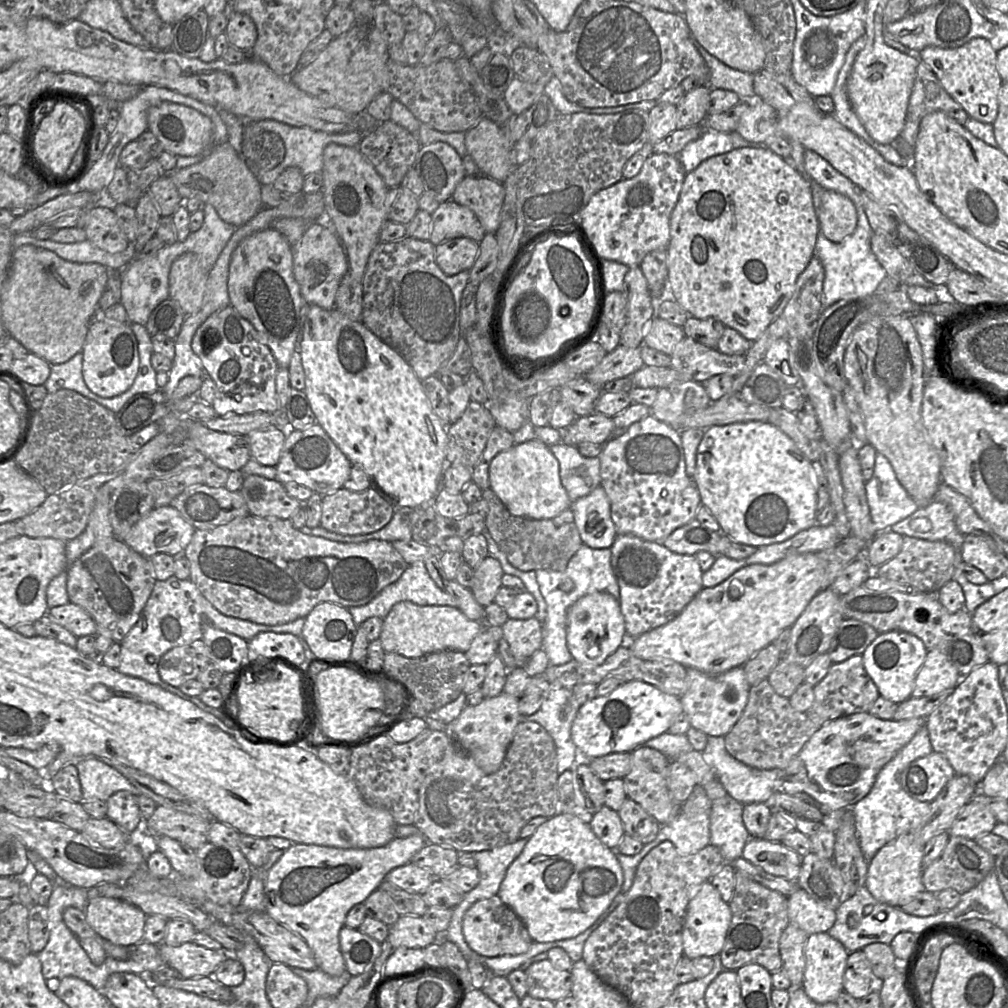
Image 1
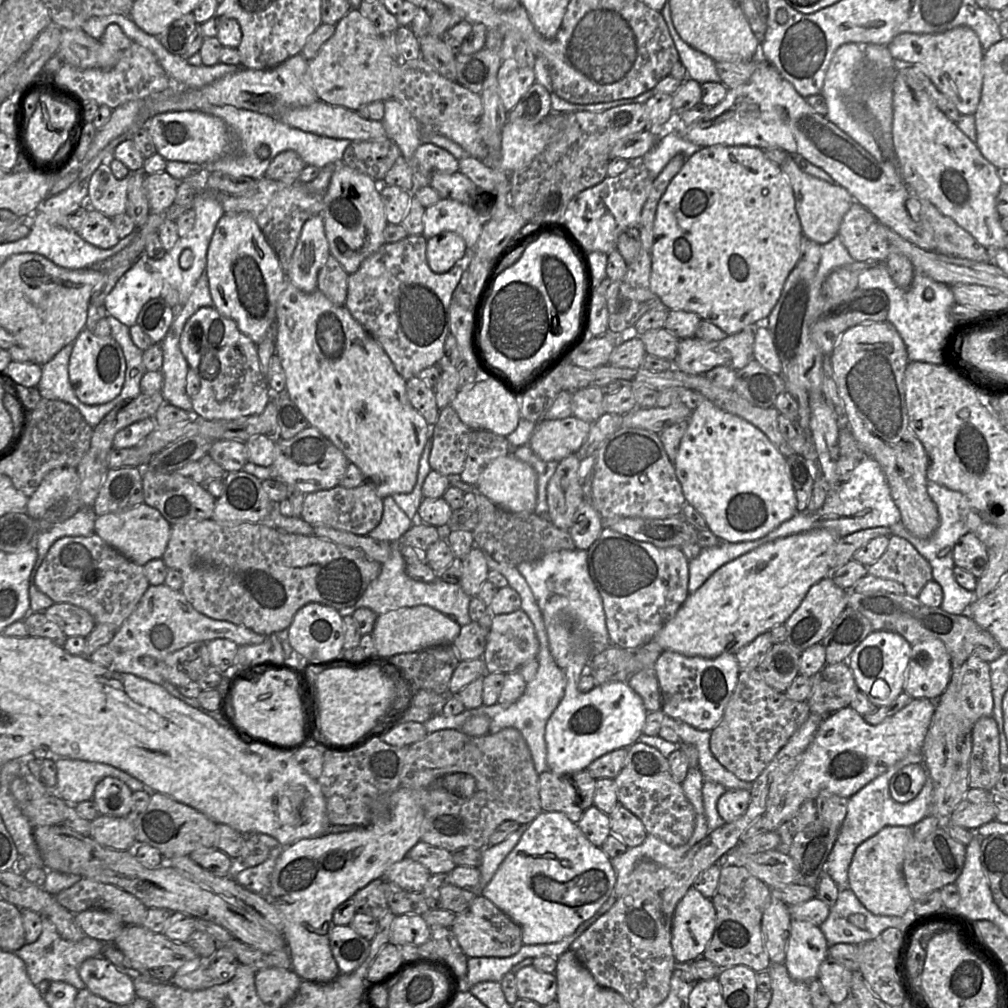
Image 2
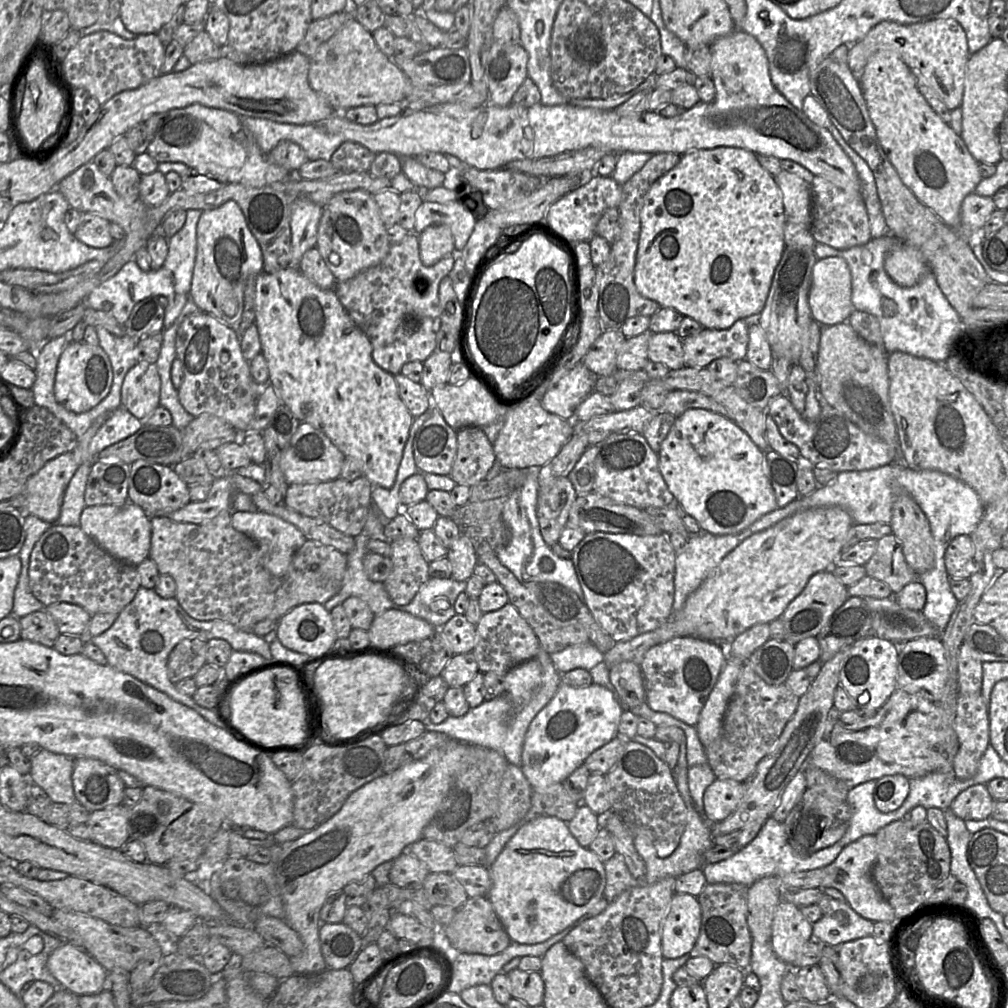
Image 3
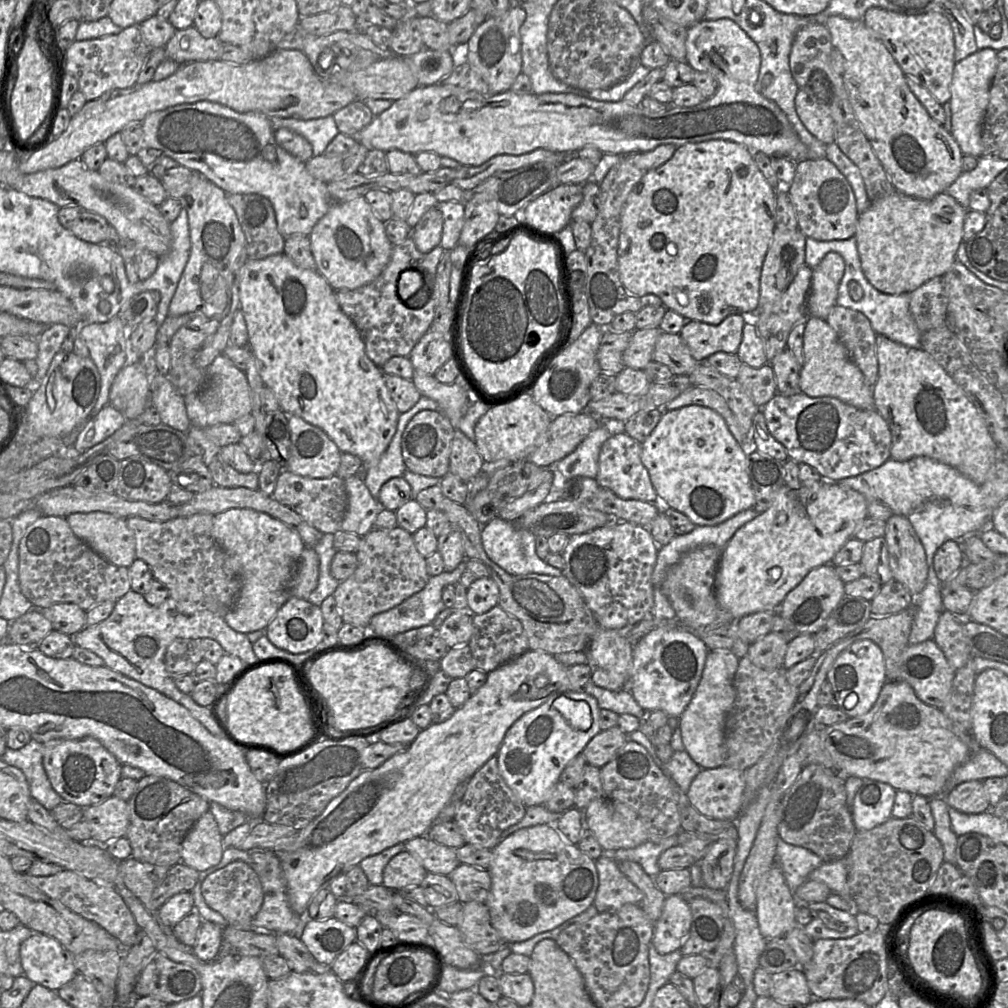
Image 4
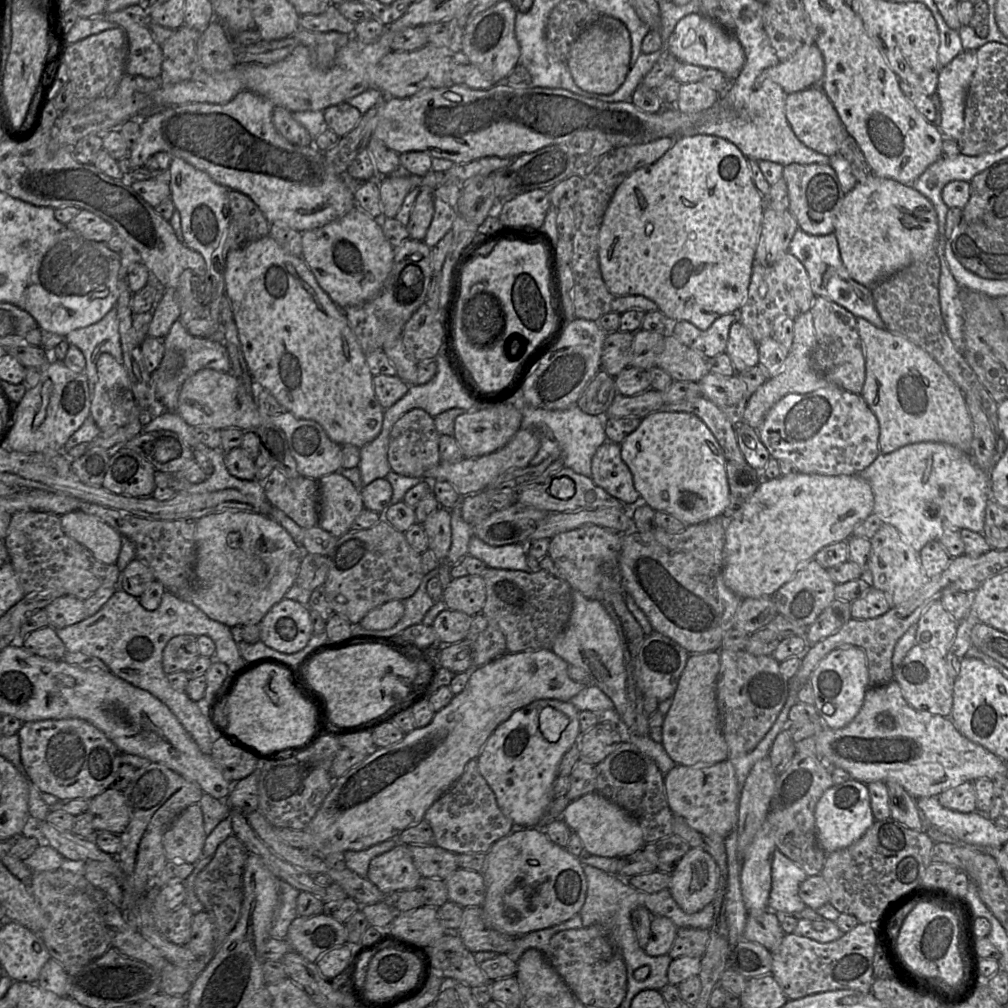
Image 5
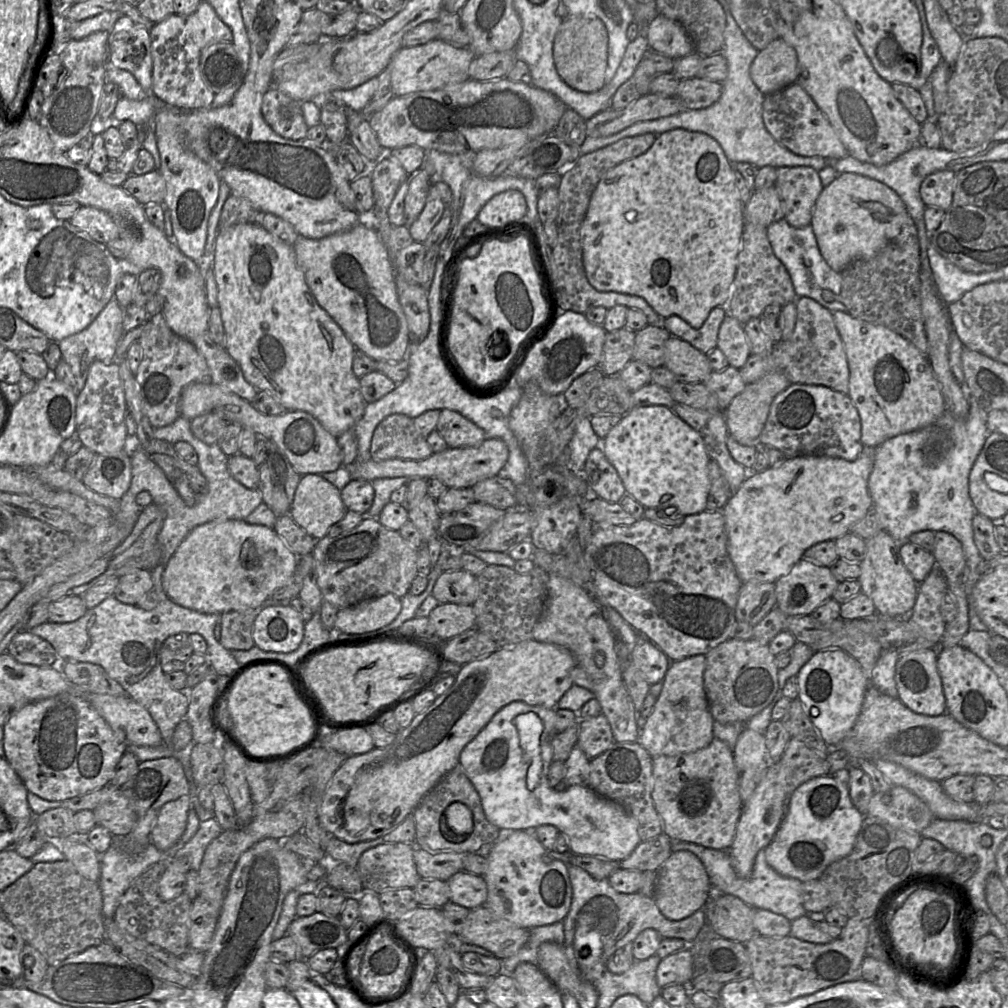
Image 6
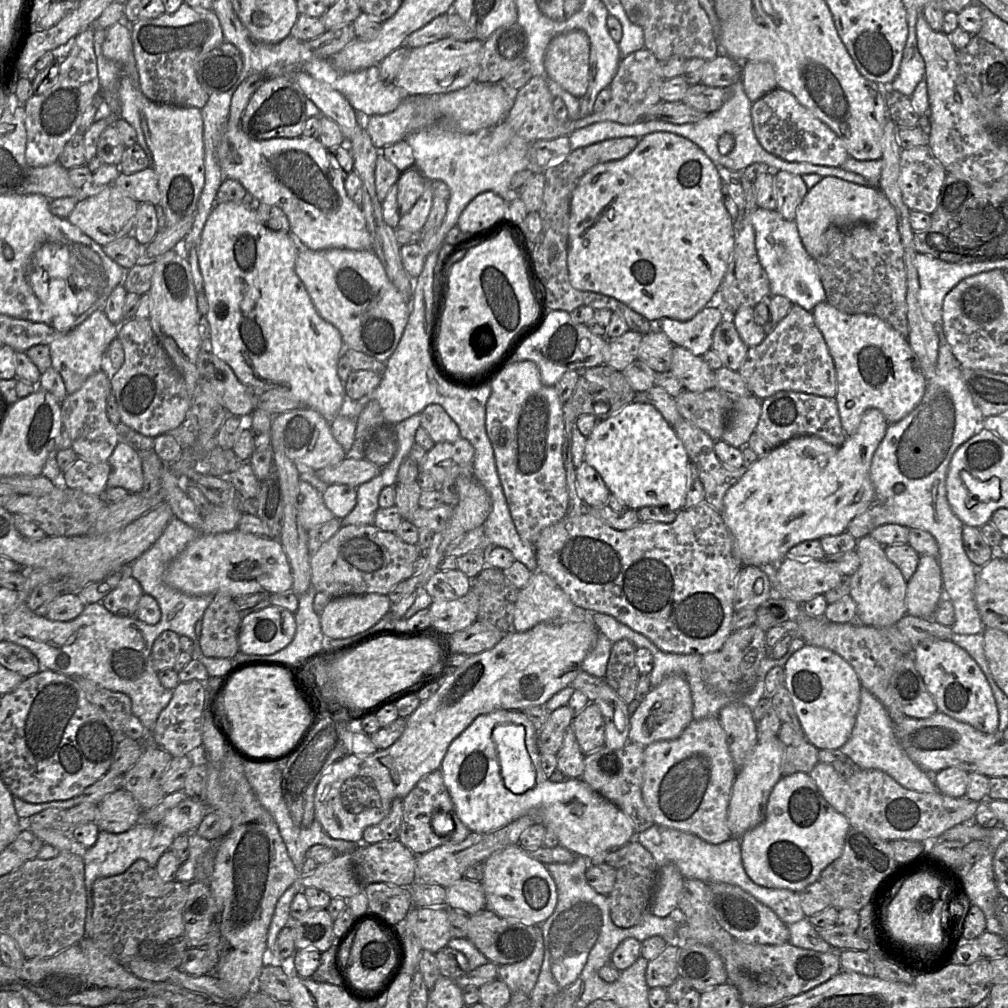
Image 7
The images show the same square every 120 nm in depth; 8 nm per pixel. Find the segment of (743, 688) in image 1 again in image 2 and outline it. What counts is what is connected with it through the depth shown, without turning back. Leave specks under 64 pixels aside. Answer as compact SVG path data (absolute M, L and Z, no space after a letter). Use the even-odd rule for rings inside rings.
M662 651L655 663L655 676L662 698L661 711L700 731L712 731L721 722L737 685L740 668L735 655L724 653L714 659L687 657Z

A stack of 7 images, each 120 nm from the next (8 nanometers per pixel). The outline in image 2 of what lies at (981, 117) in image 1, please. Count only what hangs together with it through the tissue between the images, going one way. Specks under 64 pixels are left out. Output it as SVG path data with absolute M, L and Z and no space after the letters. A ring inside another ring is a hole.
M958 26L933 34L901 33L887 47L898 64L920 67L935 87L956 105L961 114L974 115L981 98L985 51L971 28Z

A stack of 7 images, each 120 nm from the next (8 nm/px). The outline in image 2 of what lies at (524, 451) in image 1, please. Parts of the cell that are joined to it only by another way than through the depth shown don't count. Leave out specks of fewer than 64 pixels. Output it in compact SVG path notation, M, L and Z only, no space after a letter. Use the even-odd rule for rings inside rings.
M509 453L486 466L479 476L476 491L509 512L534 513L537 504L537 475L529 464Z

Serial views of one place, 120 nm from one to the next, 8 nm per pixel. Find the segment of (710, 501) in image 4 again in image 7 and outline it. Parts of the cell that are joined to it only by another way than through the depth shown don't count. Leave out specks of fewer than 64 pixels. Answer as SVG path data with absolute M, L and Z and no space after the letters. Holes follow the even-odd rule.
M633 401L609 418L599 420L586 437L584 462L600 474L611 495L635 511L645 506L656 506L672 511L684 508L690 460L674 427L653 405Z

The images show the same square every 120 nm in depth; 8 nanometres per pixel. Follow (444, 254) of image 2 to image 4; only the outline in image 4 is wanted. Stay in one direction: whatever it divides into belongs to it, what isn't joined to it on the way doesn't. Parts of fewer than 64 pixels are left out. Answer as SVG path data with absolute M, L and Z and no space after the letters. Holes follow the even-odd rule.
M430 208L412 228L411 239L423 254L440 245L443 217L437 208Z

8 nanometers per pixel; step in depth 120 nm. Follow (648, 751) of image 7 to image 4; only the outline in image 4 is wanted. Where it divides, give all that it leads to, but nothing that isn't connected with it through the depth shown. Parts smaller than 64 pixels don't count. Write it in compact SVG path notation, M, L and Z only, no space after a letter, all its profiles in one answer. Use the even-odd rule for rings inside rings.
M720 766L702 769L686 795L702 815L722 821L735 821L743 809L744 772Z

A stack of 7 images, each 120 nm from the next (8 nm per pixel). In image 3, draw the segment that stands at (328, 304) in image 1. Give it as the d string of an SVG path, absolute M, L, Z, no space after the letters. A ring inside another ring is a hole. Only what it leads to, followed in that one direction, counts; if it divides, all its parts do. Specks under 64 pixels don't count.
M298 198L291 205L291 260L289 267L299 269L303 254L316 246L317 231L323 207L307 198Z

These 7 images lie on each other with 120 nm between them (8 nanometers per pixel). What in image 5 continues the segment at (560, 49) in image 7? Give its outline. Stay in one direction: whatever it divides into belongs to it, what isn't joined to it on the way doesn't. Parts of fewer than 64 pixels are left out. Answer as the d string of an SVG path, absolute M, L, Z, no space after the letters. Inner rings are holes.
M612 17L588 26L572 46L566 64L577 86L597 94L611 94L625 81L632 60L630 33L620 21Z

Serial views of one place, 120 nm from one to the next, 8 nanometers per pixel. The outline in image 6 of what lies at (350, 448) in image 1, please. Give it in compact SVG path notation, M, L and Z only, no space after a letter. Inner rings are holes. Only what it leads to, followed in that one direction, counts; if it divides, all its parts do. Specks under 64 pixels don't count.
M258 222L220 227L215 241L213 269L218 289L218 308L221 311L221 318L225 331L225 349L239 364L245 379L258 391L266 391L272 395L286 411L303 411L310 414L336 438L342 433L352 430L363 416L367 405L360 390L359 378L356 377L352 370L352 354L354 347L348 342L333 320L317 304L312 292L306 284L304 273L297 265L293 246L277 239Z

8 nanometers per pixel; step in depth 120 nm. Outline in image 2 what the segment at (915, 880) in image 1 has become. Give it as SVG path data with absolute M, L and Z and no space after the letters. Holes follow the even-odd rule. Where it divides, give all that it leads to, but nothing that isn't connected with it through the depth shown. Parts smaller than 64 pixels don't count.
M886 826L856 848L848 867L848 887L856 895L862 905L872 914L901 917L911 908L914 901L910 896L903 876L903 861L906 847L913 838L912 827Z

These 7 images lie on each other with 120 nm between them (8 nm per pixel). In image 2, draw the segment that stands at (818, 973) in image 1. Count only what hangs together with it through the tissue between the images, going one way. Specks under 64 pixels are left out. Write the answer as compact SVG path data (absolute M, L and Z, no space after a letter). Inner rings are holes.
M791 920L784 966L799 983L816 980L821 963L827 958L829 944L818 926Z

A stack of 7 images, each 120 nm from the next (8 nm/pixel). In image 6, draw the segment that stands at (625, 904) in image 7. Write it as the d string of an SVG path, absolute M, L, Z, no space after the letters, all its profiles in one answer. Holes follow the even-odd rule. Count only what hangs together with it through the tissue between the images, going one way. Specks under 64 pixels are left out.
M663 833L651 840L641 841L627 858L619 862L619 868L658 875L659 869L673 853L672 841Z

